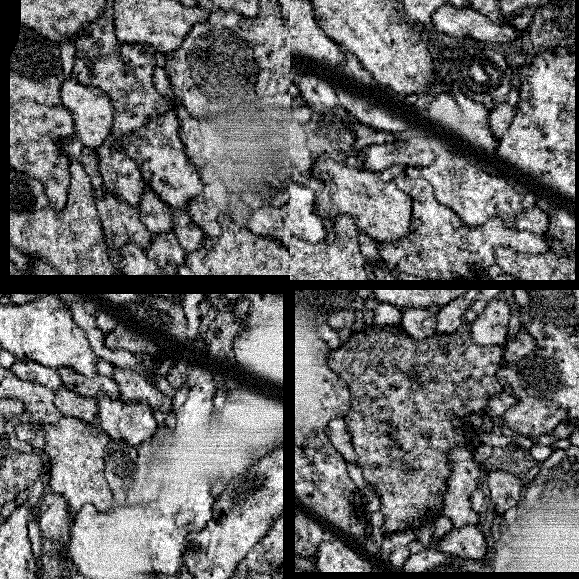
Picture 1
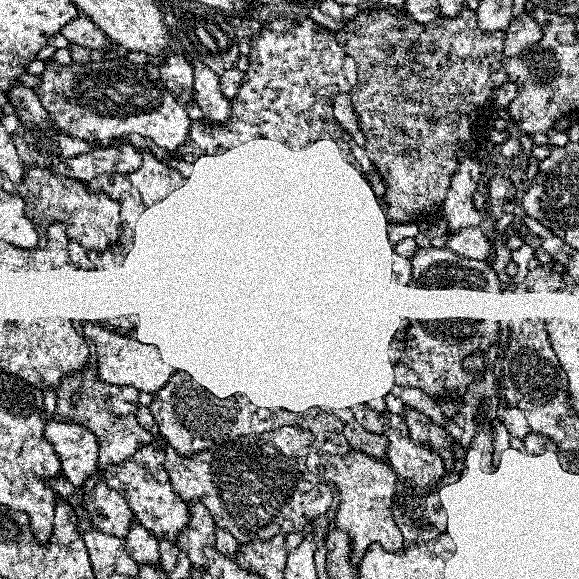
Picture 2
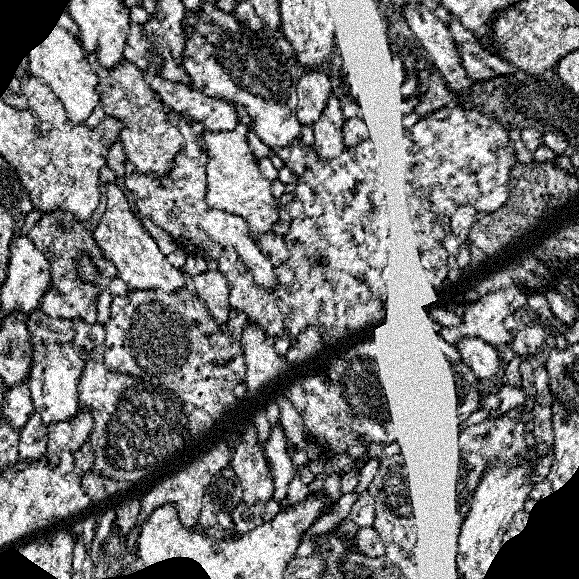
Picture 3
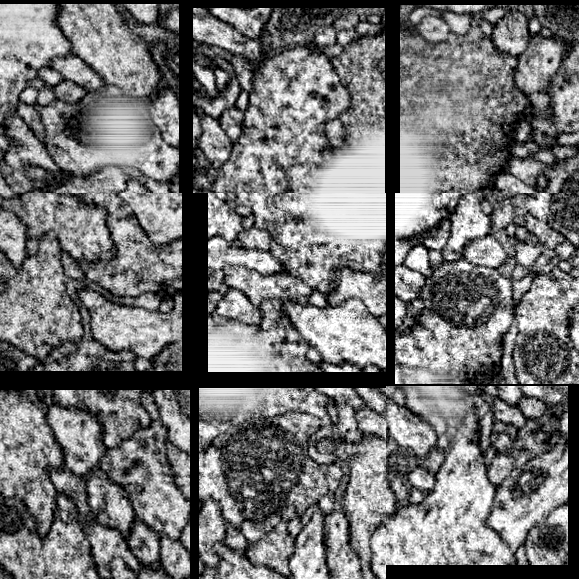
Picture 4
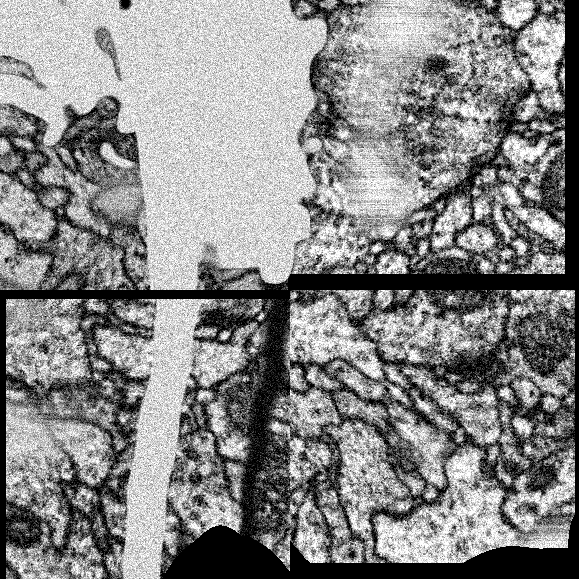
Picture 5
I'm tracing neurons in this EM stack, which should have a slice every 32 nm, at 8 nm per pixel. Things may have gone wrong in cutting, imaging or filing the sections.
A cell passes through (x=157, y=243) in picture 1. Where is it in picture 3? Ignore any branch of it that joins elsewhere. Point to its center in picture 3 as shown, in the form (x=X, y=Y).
(x=4, y=441)

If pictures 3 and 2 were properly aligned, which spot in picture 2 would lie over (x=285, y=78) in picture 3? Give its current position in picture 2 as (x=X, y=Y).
(x=151, y=83)

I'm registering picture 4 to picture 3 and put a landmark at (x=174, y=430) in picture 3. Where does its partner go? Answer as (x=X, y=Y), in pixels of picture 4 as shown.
(x=279, y=447)

